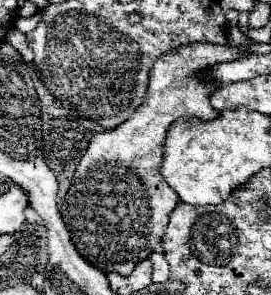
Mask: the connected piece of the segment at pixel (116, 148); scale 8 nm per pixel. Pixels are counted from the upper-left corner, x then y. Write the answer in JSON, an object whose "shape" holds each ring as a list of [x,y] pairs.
{"shape":[[[195,43],[159,57],[149,73],[145,101],[125,123],[91,137],[63,199],[61,215],[71,231],[79,255],[83,255],[83,259],[87,259],[95,269],[127,277],[161,241],[169,215],[179,203],[177,193],[171,191],[159,175],[167,129],[179,117],[217,117],[217,111],[209,105],[209,95],[217,85],[193,79],[193,75],[213,63],[237,57],[241,57],[241,53],[233,51],[229,45],[217,47],[209,43]]]}

